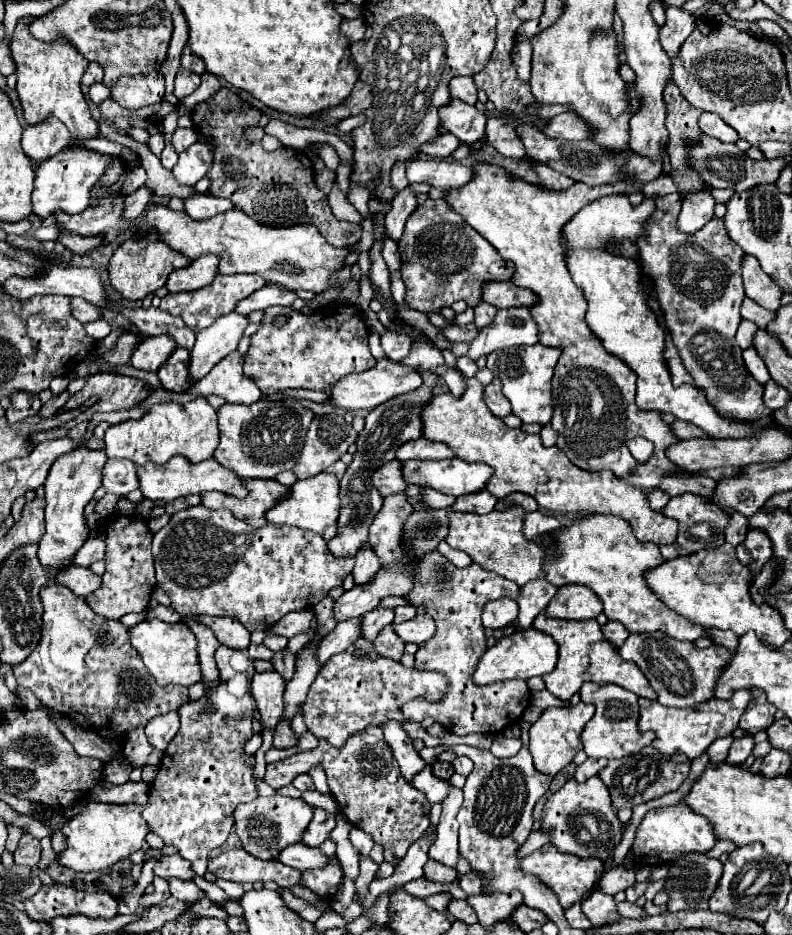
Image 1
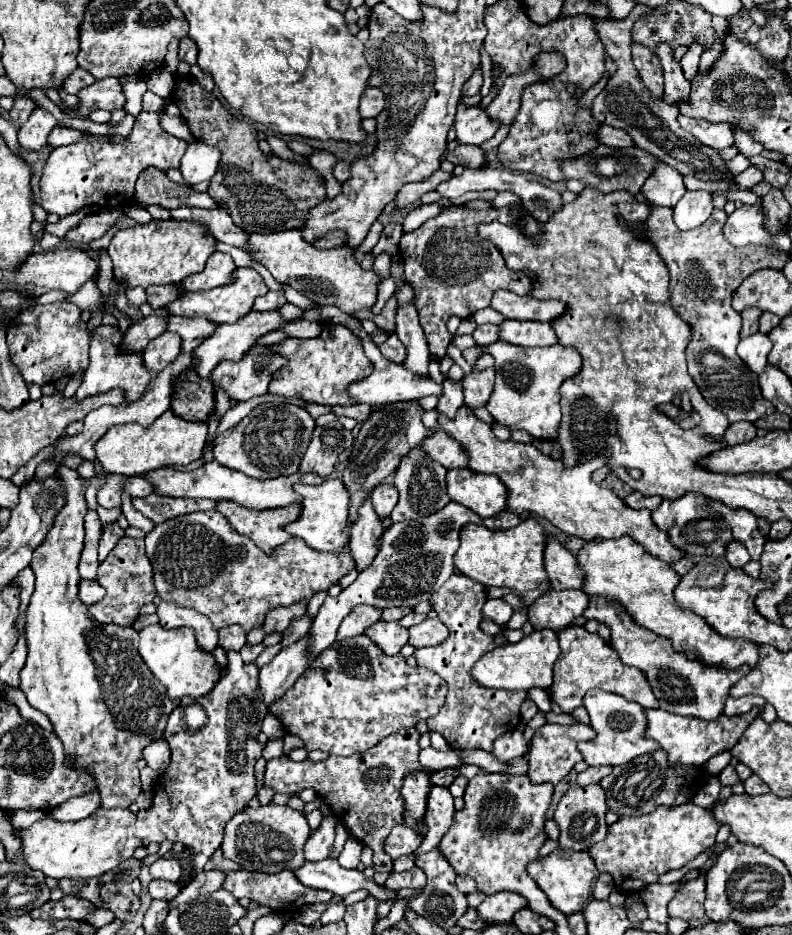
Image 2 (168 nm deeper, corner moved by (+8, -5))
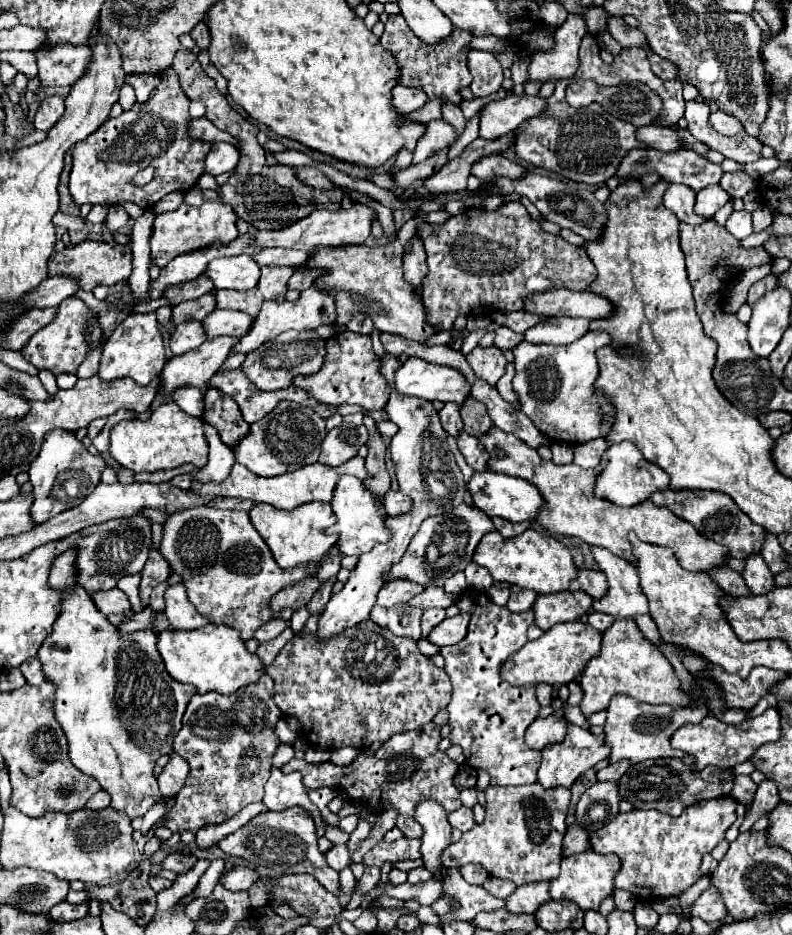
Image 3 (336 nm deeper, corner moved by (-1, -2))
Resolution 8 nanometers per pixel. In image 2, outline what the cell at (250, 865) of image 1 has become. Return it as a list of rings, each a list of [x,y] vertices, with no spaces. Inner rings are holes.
[[[238,870],[238,872],[226,872],[226,882],[224,890],[234,894],[238,900],[250,898],[262,906],[270,906],[276,912],[296,912],[302,910],[302,906],[308,904],[320,904],[320,902],[330,902],[334,898],[332,892],[324,890],[314,890],[314,888],[304,888],[300,880],[296,880],[296,874],[292,870],[284,870],[278,874],[264,874],[264,872],[248,872],[248,870]]]

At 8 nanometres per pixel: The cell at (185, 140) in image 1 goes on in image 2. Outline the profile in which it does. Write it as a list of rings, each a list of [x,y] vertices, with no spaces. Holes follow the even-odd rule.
[[[140,112],[136,116],[130,136],[122,144],[116,144],[112,140],[104,140],[104,142],[82,140],[82,142],[54,148],[46,162],[44,176],[40,180],[42,208],[58,216],[74,214],[84,206],[122,208],[128,202],[132,202],[134,182],[142,170],[150,166],[160,168],[162,172],[170,168],[178,168],[186,152],[186,146],[188,142],[178,140],[160,128],[158,114]]]

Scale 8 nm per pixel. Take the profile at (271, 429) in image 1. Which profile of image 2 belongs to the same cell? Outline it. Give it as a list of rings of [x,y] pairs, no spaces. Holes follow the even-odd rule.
[[[260,404],[238,426],[216,438],[214,460],[252,478],[276,478],[294,474],[316,428],[308,410],[294,404]]]

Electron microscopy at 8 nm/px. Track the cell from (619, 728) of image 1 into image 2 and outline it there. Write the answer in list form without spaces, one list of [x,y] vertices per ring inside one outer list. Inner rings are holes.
[[[592,690],[584,696],[584,706],[590,714],[590,726],[596,730],[596,738],[590,742],[580,742],[580,752],[590,766],[618,766],[634,760],[640,754],[654,752],[656,746],[650,738],[644,738],[646,718],[644,708],[636,702],[624,700],[618,694],[608,694],[604,690]]]

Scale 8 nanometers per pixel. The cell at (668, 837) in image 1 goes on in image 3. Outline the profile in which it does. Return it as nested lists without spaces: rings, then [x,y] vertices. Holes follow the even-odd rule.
[[[731,797],[693,803],[679,817],[671,817],[659,811],[633,809],[629,813],[619,813],[609,825],[605,825],[605,829],[601,829],[601,833],[597,833],[597,837],[591,837],[591,847],[597,853],[615,853],[621,859],[621,869],[615,875],[615,887],[633,893],[637,899],[653,901],[659,897],[681,895],[687,887],[691,887],[701,877],[699,865],[703,855],[711,853],[713,847],[725,839],[725,831],[735,823],[735,819],[735,801]]]

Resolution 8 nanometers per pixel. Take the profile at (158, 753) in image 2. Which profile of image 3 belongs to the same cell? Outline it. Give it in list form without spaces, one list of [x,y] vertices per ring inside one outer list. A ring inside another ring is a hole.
[[[177,753],[169,755],[167,765],[163,767],[159,779],[159,789],[163,797],[175,797],[181,789],[181,785],[185,783],[185,777],[189,775],[189,765],[183,757],[179,757]]]

